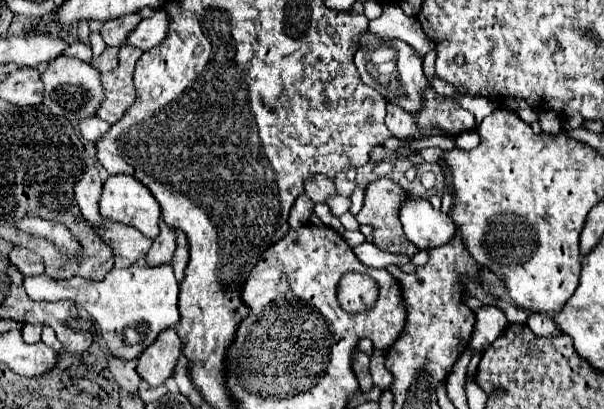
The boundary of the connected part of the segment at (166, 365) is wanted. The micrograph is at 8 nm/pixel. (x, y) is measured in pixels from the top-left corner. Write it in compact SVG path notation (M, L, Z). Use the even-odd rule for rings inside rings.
M165 329L137 359L137 373L151 387L161 385L173 375L177 359L181 355L181 339L175 329Z

